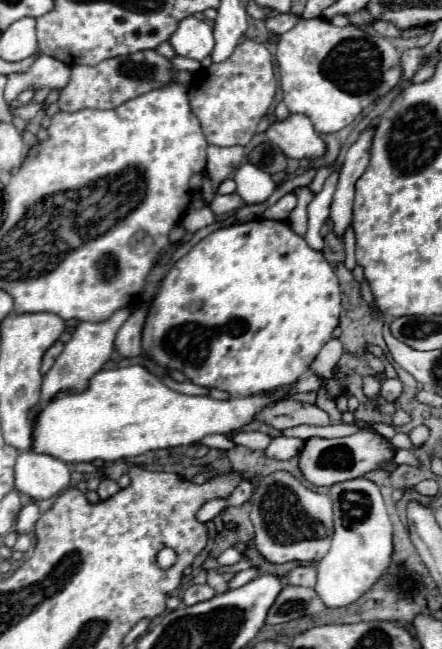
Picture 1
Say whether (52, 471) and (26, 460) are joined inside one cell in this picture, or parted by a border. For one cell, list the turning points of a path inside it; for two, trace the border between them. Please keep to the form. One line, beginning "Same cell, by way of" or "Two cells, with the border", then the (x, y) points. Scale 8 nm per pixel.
Same cell, by way of (40, 462)

